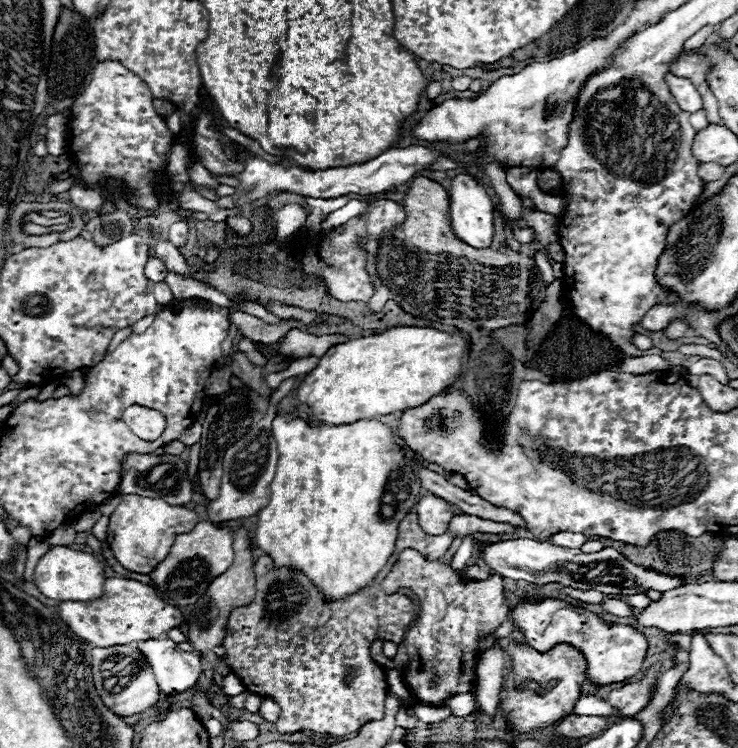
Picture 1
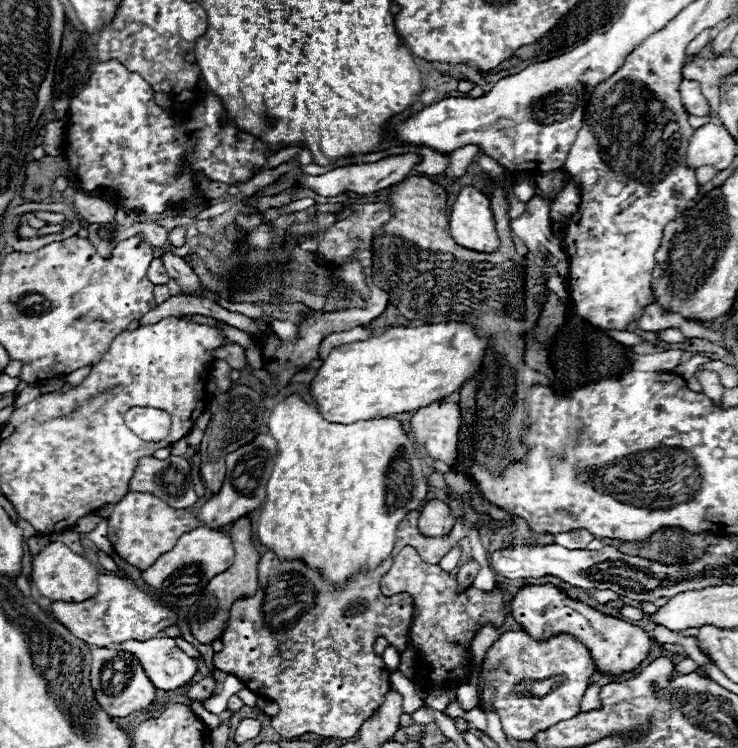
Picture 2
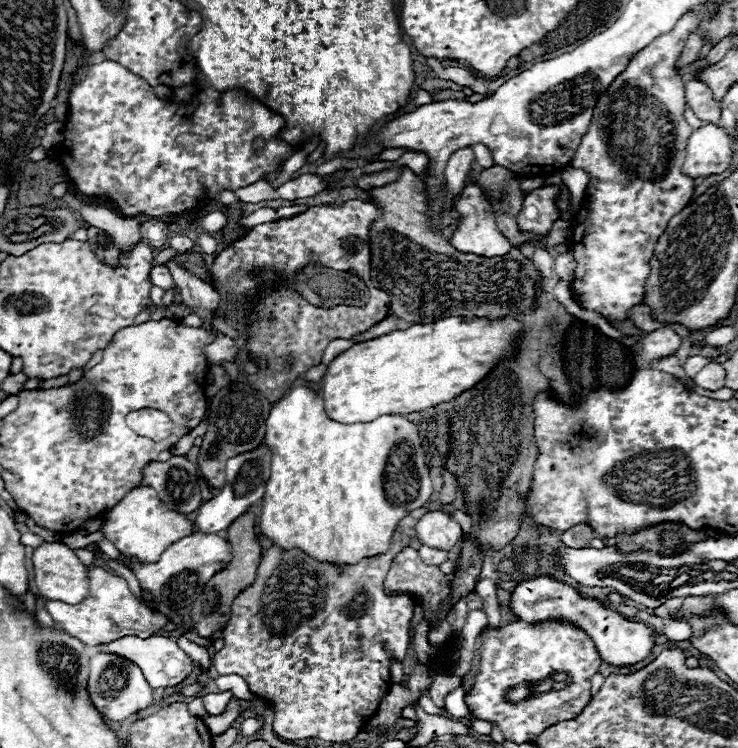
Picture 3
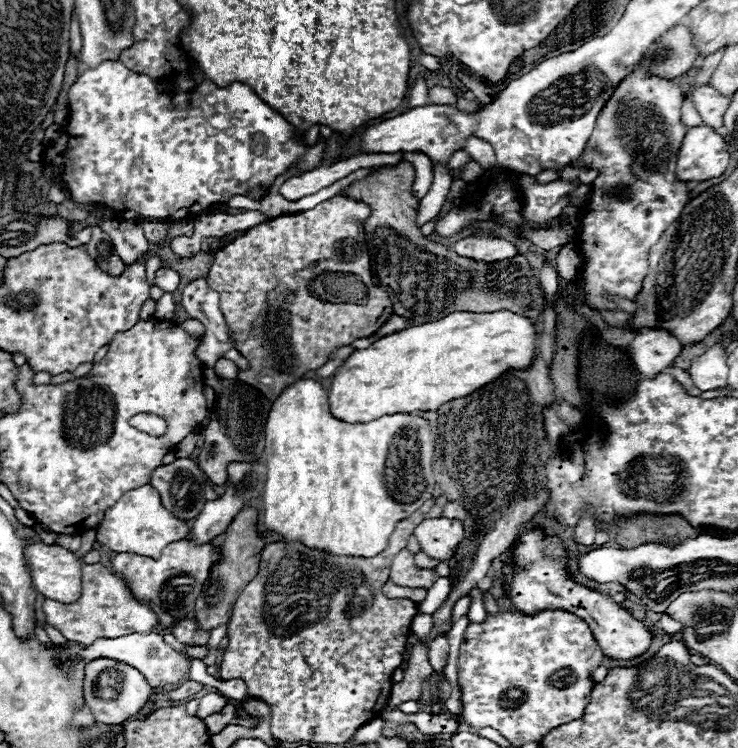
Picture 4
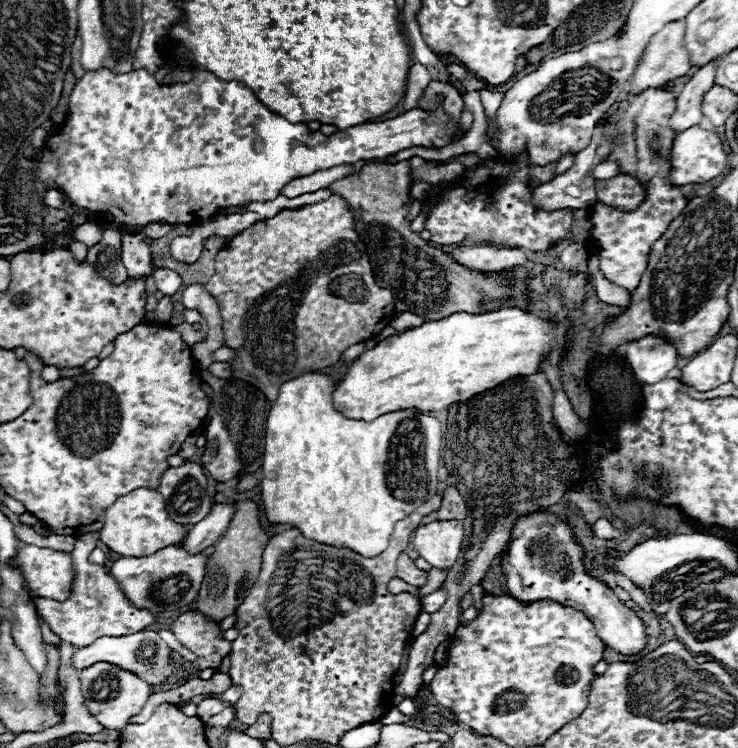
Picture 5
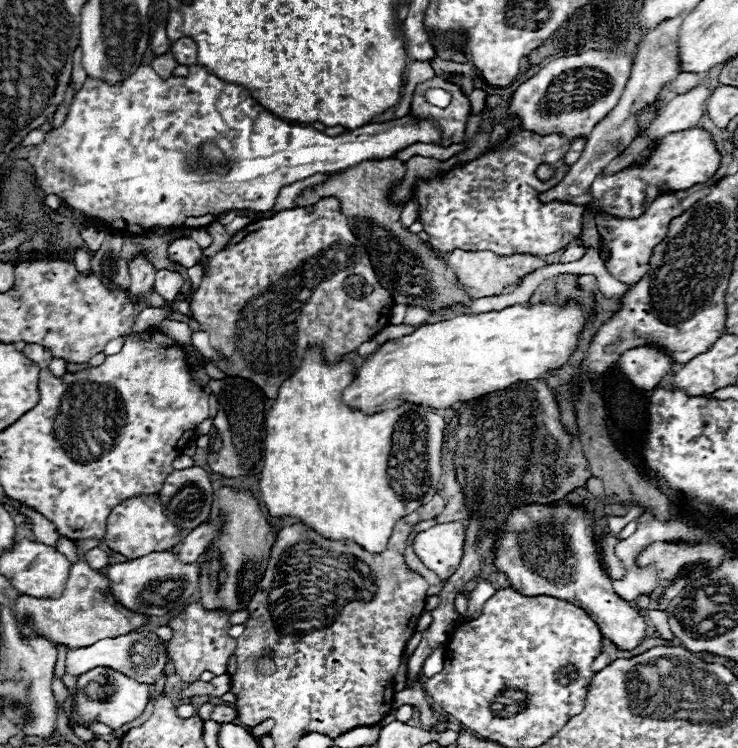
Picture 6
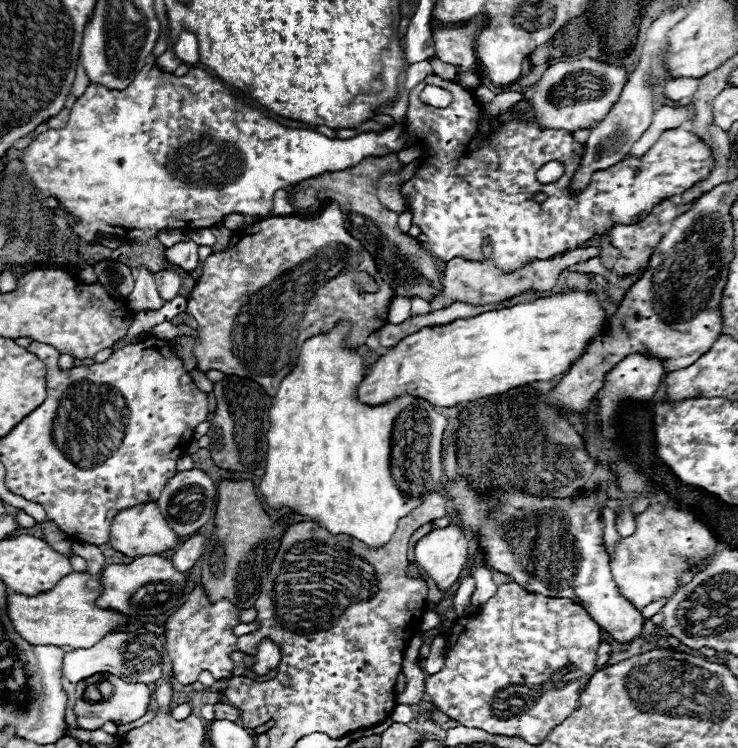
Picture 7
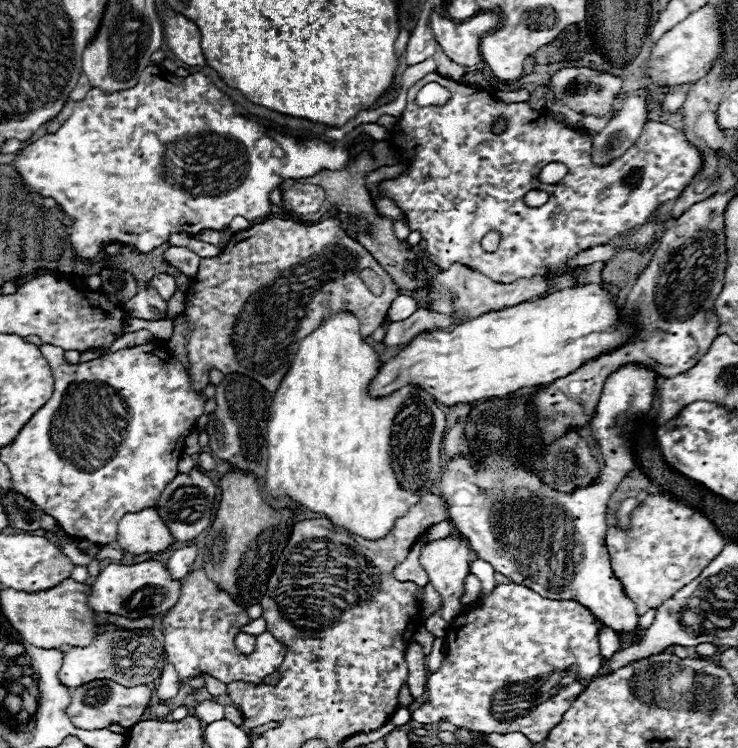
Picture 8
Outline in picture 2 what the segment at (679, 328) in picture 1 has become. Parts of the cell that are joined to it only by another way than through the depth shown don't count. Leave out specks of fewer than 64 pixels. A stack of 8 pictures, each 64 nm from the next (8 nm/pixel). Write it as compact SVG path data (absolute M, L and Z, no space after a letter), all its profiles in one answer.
M666 328L666 330L658 330L656 332L658 340L666 342L666 344L676 344L676 342L684 342L684 336L680 334L680 330L676 328Z

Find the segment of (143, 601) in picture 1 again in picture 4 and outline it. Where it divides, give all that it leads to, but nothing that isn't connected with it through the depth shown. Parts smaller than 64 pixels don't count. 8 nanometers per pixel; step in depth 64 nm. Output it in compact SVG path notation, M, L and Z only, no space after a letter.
M88 530L82 534L82 544L80 548L74 552L78 556L80 568L82 568L82 594L76 602L72 604L64 604L64 602L56 602L56 600L44 600L42 602L42 610L46 614L46 622L50 626L54 626L56 630L60 630L60 634L70 640L76 642L80 646L90 646L96 638L118 638L118 636L126 636L132 632L152 632L152 628L156 626L158 618L152 610L148 610L148 606L138 604L126 582L118 576L114 576L106 566L102 564L86 564L84 562L84 554L86 554L86 546L94 546L96 544L96 530Z

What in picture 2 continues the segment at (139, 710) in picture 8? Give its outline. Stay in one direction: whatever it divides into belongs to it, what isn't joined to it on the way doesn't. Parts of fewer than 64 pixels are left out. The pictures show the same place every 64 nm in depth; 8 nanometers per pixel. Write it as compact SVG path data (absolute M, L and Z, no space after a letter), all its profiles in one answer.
M94 648L92 650L92 664L90 664L90 684L94 688L94 698L98 704L108 712L112 718L130 716L136 710L150 706L156 698L156 688L146 678L140 662L126 652L110 650L110 648Z

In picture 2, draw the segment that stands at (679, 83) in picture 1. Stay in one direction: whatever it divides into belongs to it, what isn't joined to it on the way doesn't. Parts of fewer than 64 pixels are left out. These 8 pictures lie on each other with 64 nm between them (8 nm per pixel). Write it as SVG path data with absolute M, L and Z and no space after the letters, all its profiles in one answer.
M682 80L680 94L682 94L682 104L684 104L686 112L690 112L694 116L710 116L710 104L704 98L698 82Z

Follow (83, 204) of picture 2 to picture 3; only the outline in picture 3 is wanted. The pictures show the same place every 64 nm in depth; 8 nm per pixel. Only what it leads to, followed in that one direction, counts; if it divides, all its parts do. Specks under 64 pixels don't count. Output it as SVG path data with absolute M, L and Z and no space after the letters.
M82 202L82 220L86 220L90 226L102 228L114 244L118 244L118 250L132 250L140 240L140 222L136 218L122 218L104 204L88 204Z

